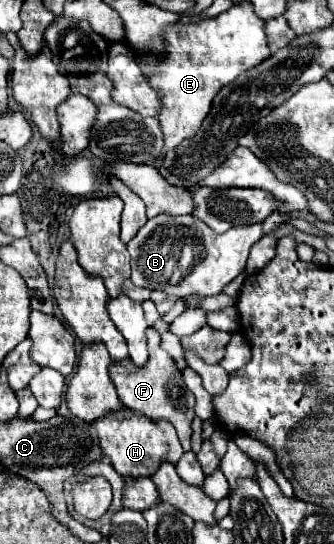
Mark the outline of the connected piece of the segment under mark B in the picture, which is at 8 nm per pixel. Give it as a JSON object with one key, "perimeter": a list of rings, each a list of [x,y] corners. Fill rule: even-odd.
{"perimeter":[[[158,214],[150,218],[138,234],[128,242],[132,262],[132,284],[162,290],[184,298],[188,294],[216,296],[220,290],[244,272],[252,244],[262,238],[262,222],[254,226],[232,228],[224,234],[216,234],[204,222],[190,216]]]}

